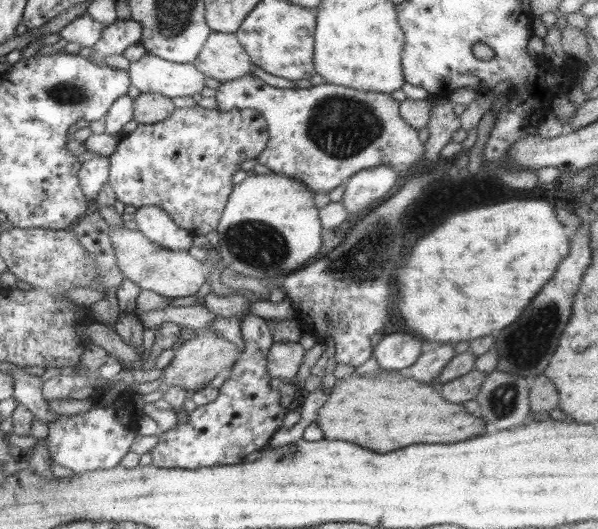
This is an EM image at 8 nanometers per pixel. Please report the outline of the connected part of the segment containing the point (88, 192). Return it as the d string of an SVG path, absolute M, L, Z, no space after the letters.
M108 157L86 160L80 164L78 181L88 201L96 200L99 190L109 182L110 162Z

